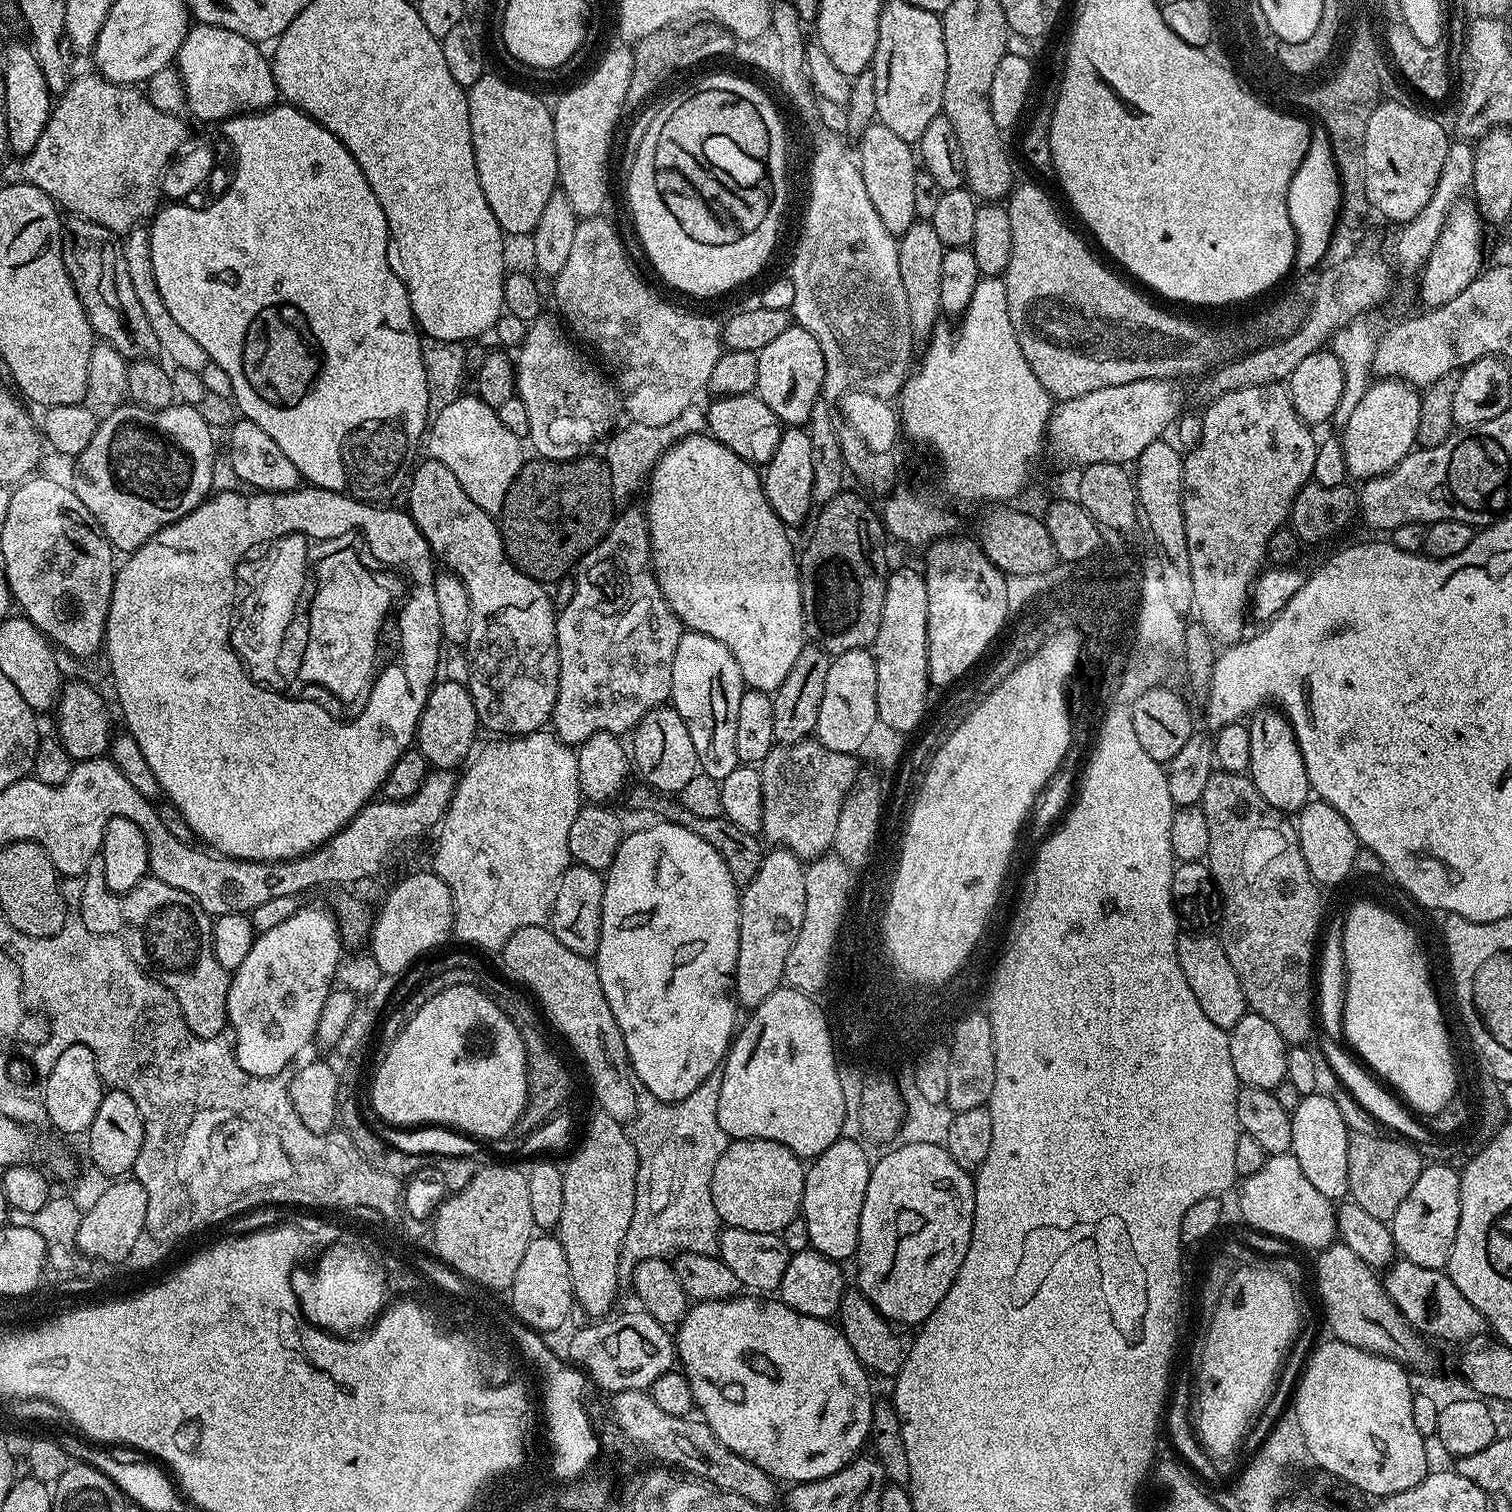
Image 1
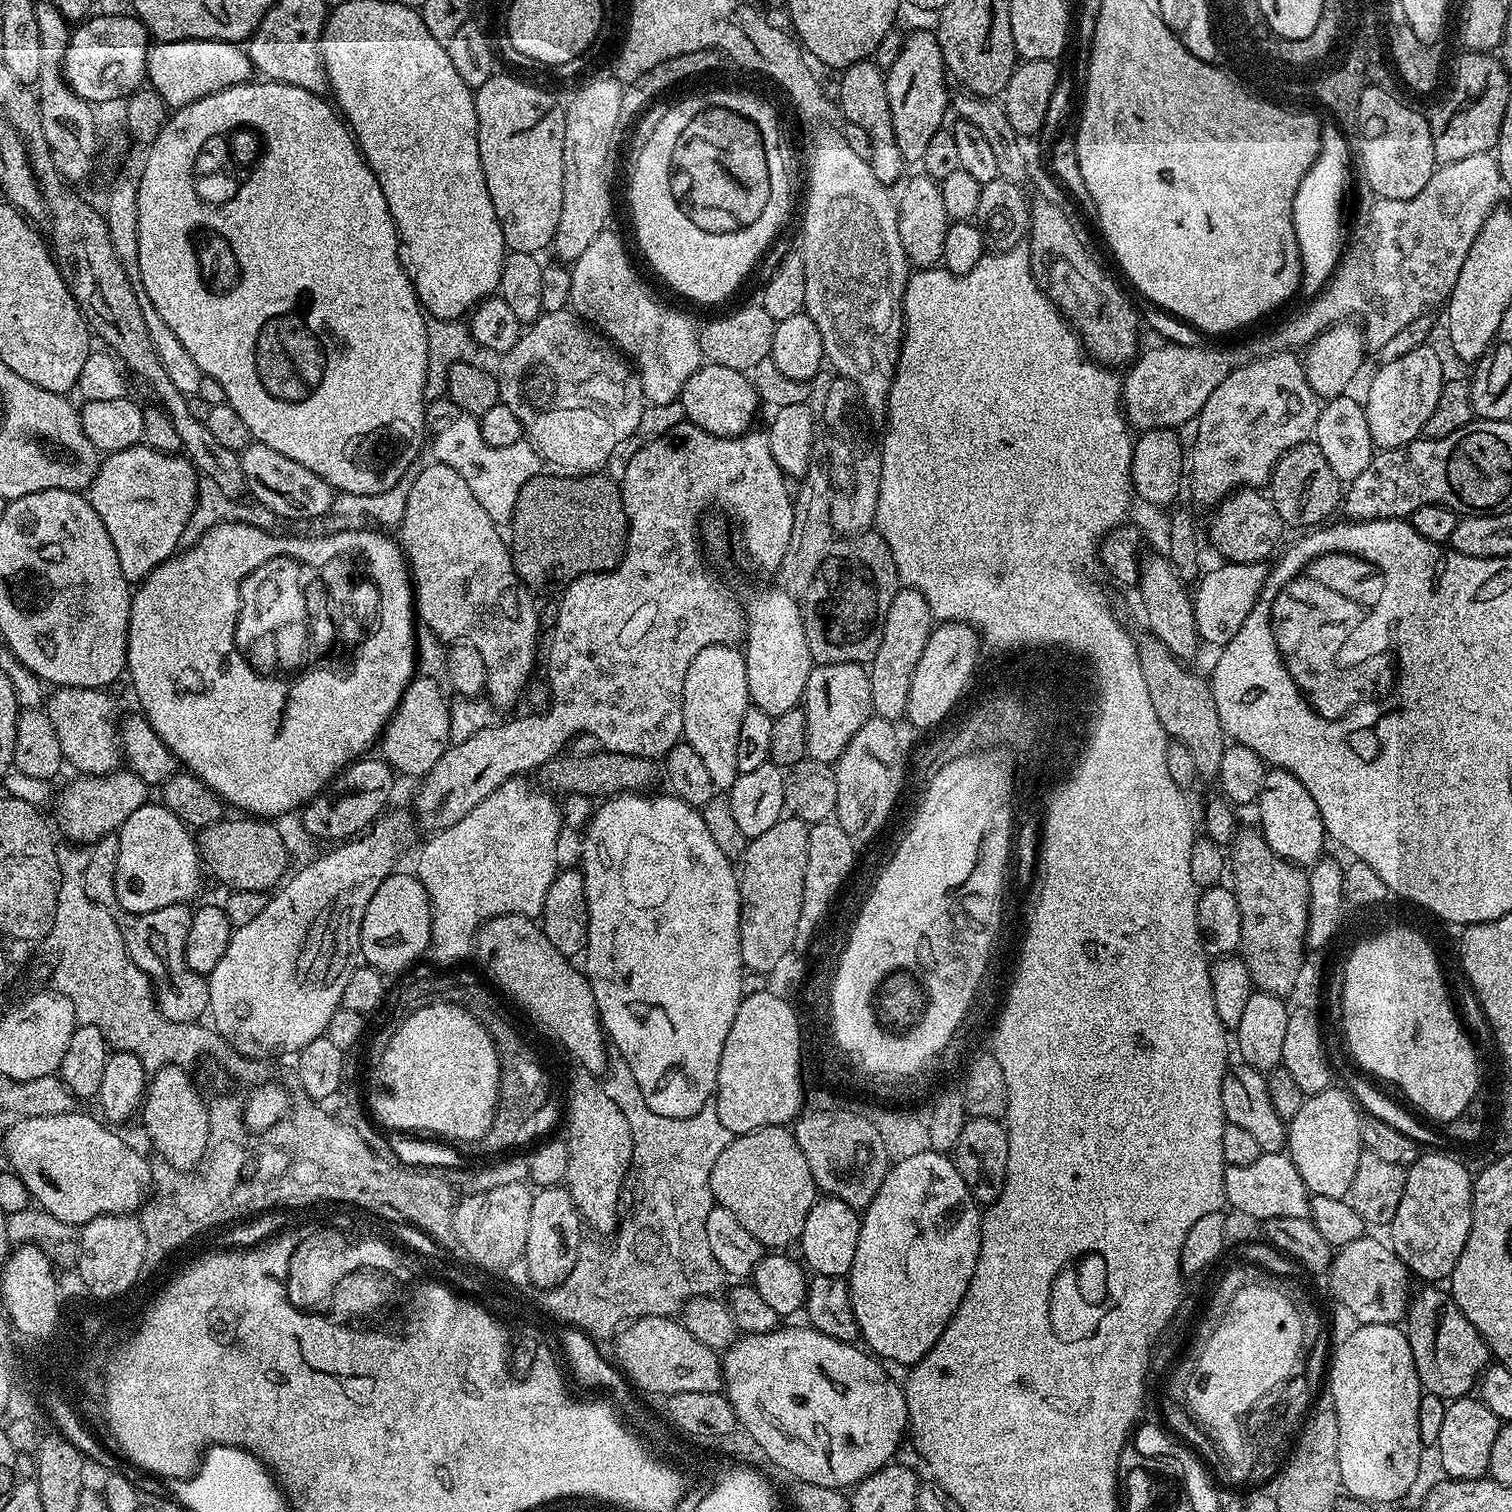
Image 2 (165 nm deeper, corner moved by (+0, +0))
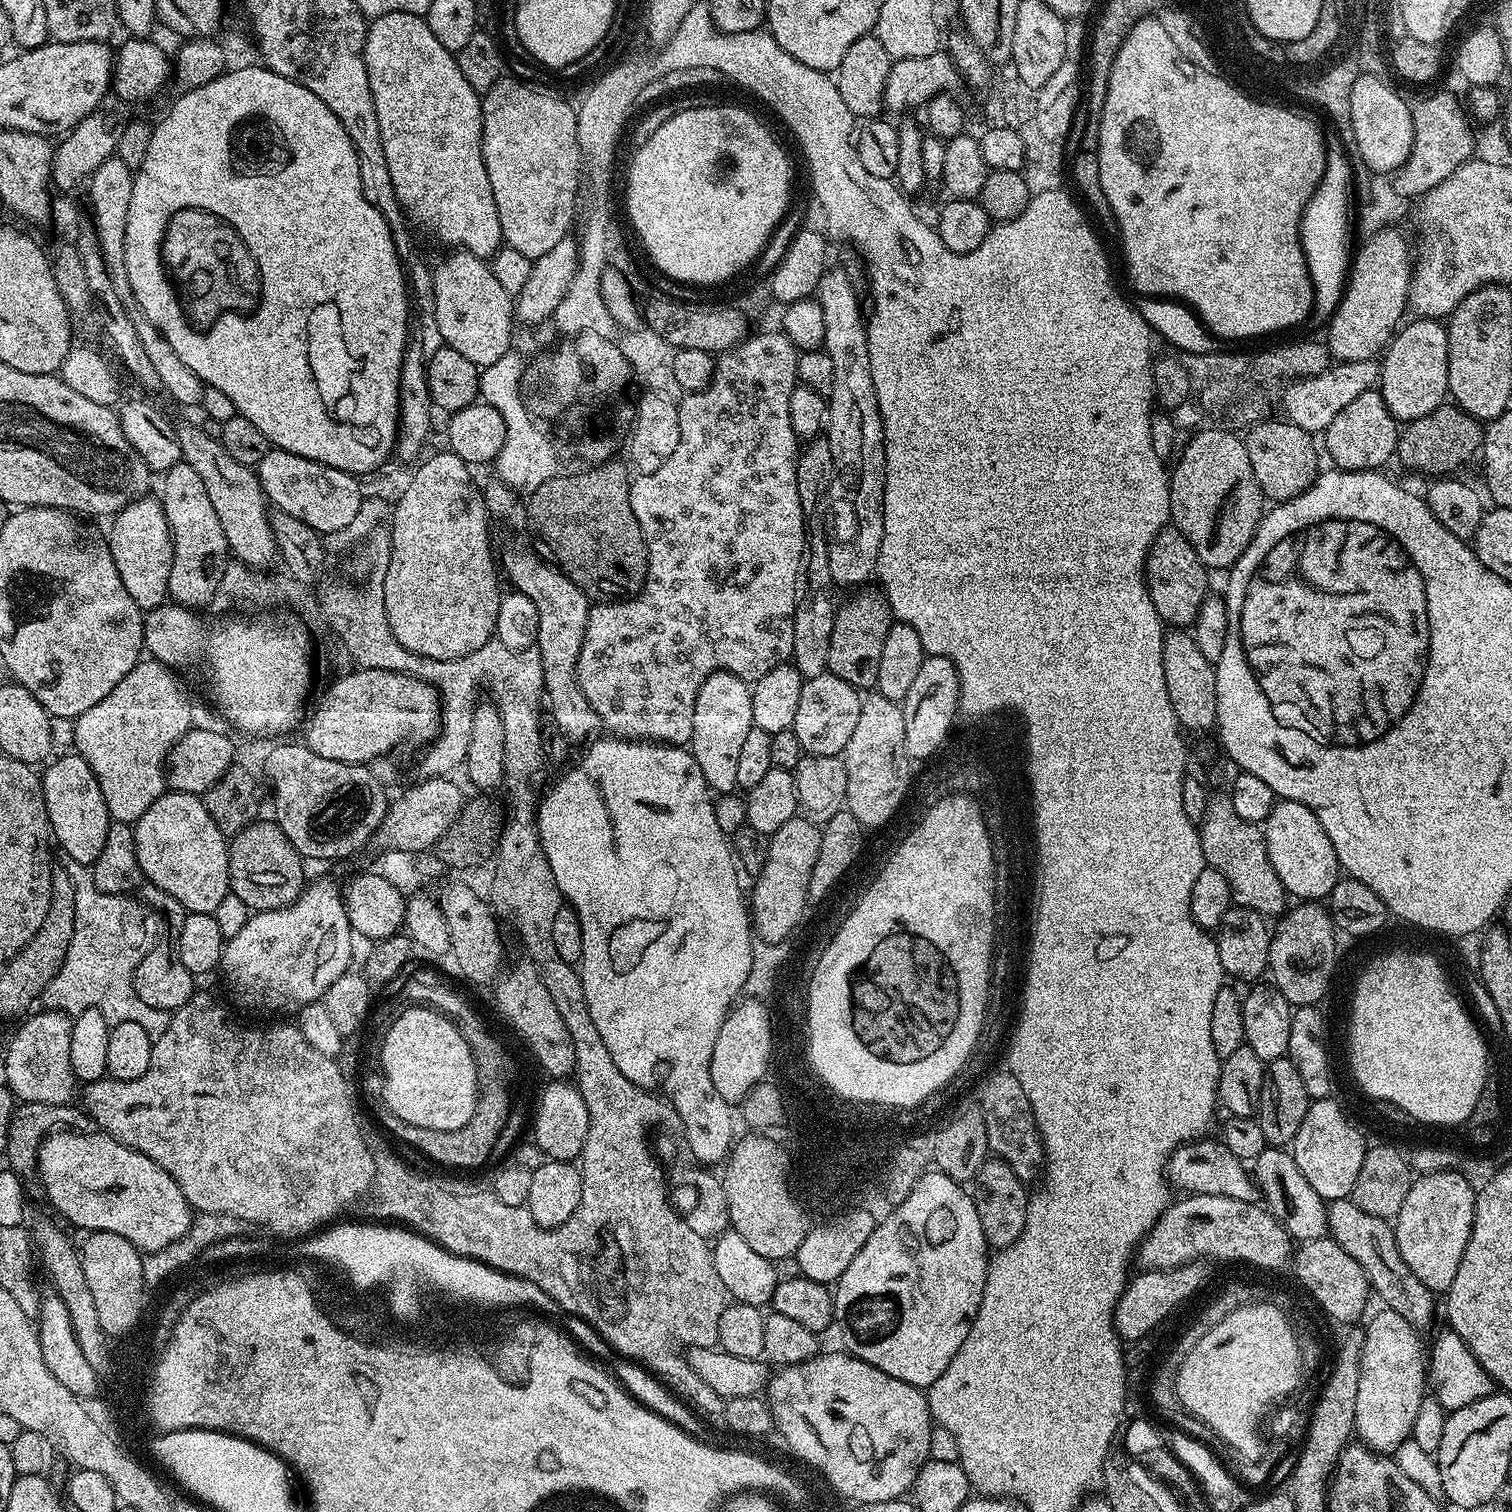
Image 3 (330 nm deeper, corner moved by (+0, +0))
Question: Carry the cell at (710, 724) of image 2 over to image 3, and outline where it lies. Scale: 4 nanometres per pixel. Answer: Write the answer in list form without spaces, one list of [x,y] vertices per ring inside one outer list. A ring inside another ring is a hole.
[[[712,672],[698,698],[694,702],[694,730],[690,751],[709,789],[716,794],[732,794],[737,791],[738,757],[746,734],[750,734],[752,723],[752,689],[749,681],[738,678],[732,672]]]

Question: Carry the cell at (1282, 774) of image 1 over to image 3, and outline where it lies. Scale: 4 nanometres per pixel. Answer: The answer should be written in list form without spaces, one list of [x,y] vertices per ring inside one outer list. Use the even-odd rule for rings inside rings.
[[[1277,799],[1262,827],[1270,866],[1274,866],[1274,874],[1278,874],[1285,893],[1289,897],[1297,896],[1295,899],[1300,902],[1320,902],[1328,897],[1341,866],[1334,854],[1334,842],[1326,838],[1326,830],[1322,830],[1316,814],[1302,806],[1302,802]]]

